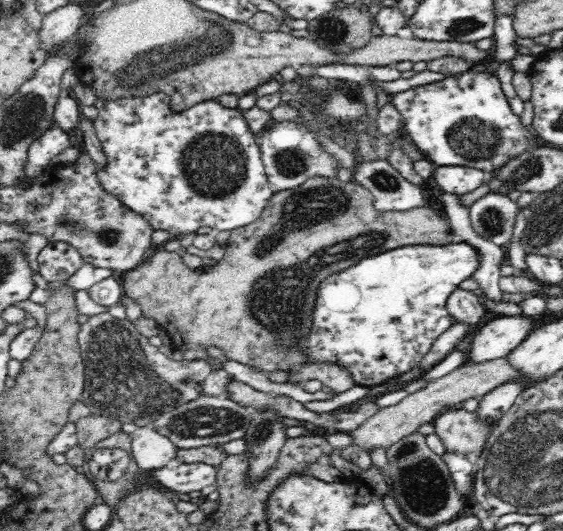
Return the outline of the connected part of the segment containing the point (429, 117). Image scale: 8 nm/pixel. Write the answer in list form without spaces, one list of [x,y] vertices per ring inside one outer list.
[[[467,71],[444,81],[392,93],[388,101],[400,113],[402,129],[411,136],[412,144],[435,166],[491,171],[541,144],[523,129],[520,118],[511,111],[496,74]]]

